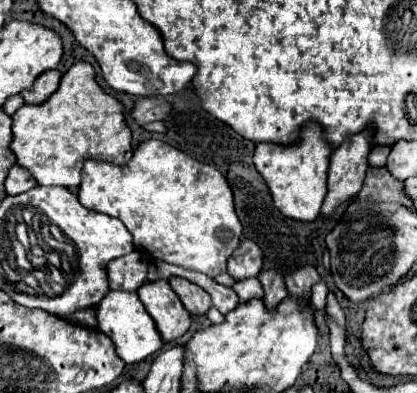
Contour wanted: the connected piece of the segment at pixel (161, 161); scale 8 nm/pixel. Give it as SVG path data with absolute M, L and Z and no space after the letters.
M157 139L139 143L127 165L87 161L83 167L83 181L79 185L77 197L81 205L91 211L121 219L127 231L133 235L133 245L137 251L153 257L155 261L167 261L183 269L205 273L209 277L225 271L227 259L237 249L243 233L243 227L235 215L233 193L225 175L215 167L199 163L197 159Z

